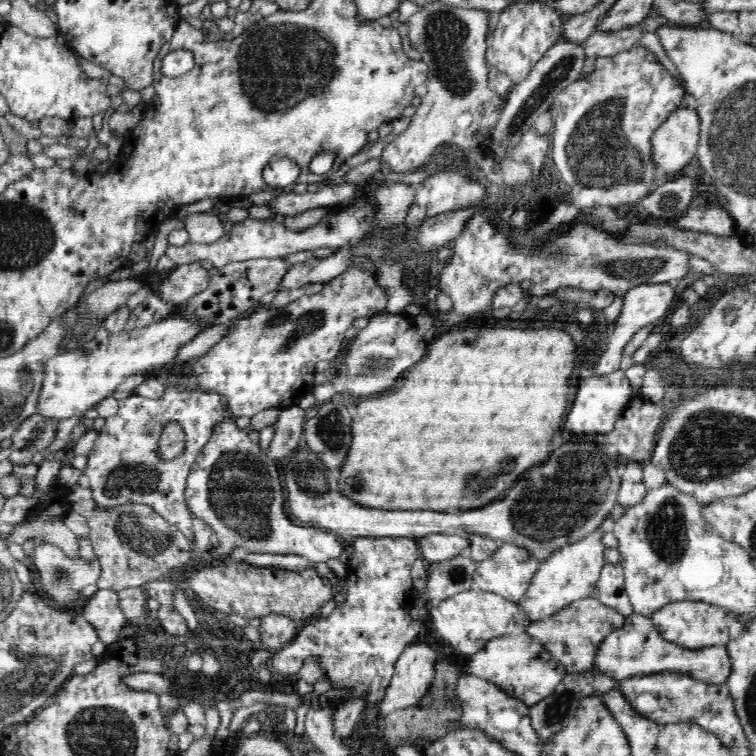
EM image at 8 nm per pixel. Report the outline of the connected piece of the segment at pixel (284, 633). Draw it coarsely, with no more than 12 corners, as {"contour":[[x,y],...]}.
{"contour":[[260,617],[262,648],[281,649],[297,635],[294,619]]}

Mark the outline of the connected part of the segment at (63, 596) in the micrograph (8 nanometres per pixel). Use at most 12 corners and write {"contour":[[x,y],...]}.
{"contour":[[43,541],[34,548],[50,605],[72,608],[80,590],[101,573],[85,563]]}

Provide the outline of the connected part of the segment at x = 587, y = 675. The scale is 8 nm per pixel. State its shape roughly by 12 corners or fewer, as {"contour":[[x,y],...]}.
{"contour":[[594,668],[567,673],[529,707],[543,742],[570,724],[582,699],[618,689]]}

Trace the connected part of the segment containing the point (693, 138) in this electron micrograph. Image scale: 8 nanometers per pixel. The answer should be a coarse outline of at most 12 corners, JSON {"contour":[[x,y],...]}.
{"contour":[[678,107],[654,131],[657,173],[674,174],[694,158],[700,117]]}

